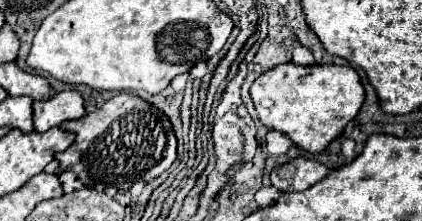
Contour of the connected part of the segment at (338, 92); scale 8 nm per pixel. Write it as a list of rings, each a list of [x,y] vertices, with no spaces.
[[[284,63],[260,75],[250,95],[254,99],[260,121],[276,131],[286,133],[300,149],[319,154],[338,137],[344,127],[358,115],[364,103],[364,87],[360,75],[352,67],[340,65],[308,65],[300,67]]]

